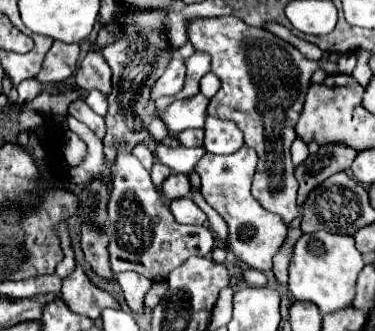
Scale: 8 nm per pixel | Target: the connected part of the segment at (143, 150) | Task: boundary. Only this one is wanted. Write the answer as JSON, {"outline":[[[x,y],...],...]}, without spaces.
{"outline":[[[136,145],[134,149],[132,149],[132,153],[136,153],[136,159],[150,171],[152,169],[152,163],[154,163],[154,153],[148,149],[148,147],[144,147],[144,145]]]}

